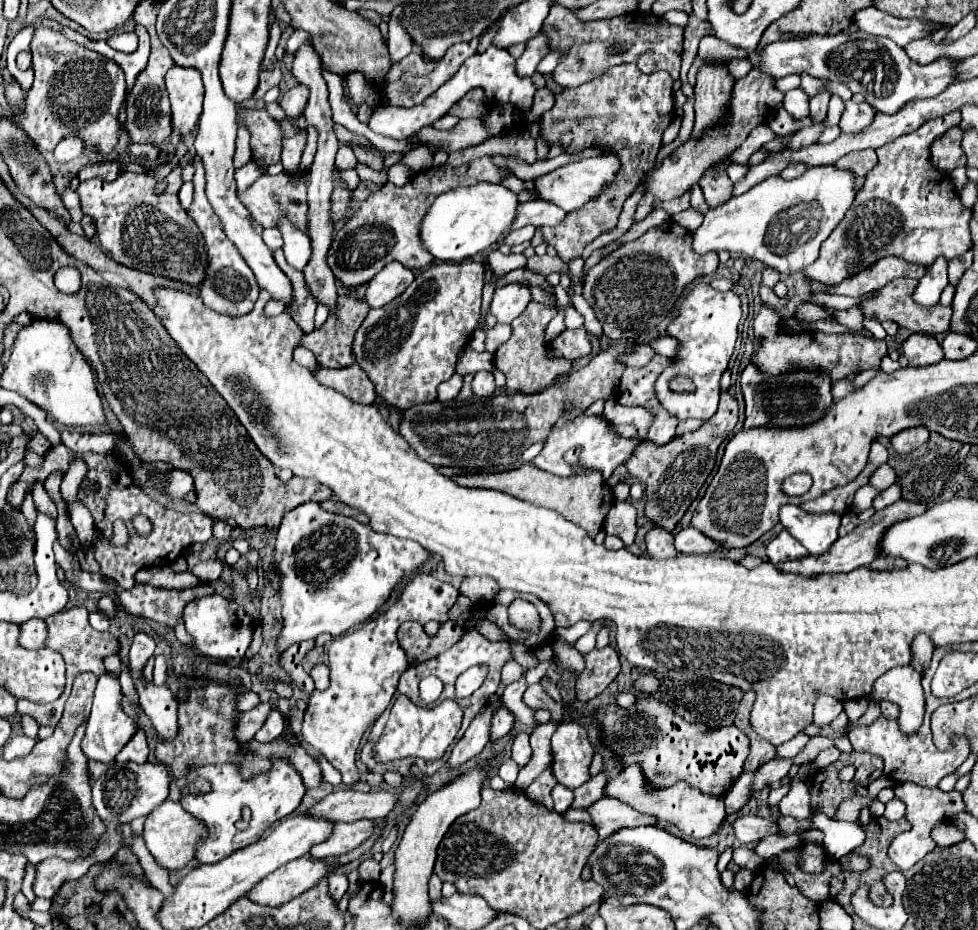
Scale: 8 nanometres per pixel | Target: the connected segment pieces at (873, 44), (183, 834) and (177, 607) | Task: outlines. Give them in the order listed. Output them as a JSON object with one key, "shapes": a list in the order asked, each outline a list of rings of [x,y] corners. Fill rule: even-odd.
{"shapes":[[[[840,32],[834,36],[808,36],[772,42],[750,56],[752,66],[764,70],[764,74],[770,74],[772,78],[808,72],[822,80],[842,82],[854,94],[864,94],[866,102],[884,114],[896,114],[896,110],[916,98],[932,98],[944,92],[948,84],[956,82],[956,60],[958,58],[938,58],[936,62],[920,66],[912,62],[908,54],[904,54],[904,48],[896,46],[890,38],[864,32]]],[[[168,800],[152,810],[152,814],[148,814],[142,836],[160,866],[168,870],[178,870],[196,858],[196,842],[202,842],[202,838],[208,836],[208,826],[204,826],[204,822],[196,822],[196,818],[192,818],[192,814],[188,814],[178,802]]],[[[138,584],[132,589],[124,589],[118,585],[115,594],[116,602],[120,602],[120,606],[126,612],[140,614],[156,622],[174,626],[176,620],[182,616],[182,608],[192,598],[214,594],[214,588],[210,584],[202,584],[186,590],[166,590],[148,584]]]]}

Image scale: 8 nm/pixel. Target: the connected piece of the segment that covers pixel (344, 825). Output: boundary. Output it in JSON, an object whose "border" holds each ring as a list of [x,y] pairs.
{"border":[[[356,820],[356,822],[338,822],[334,826],[334,832],[328,840],[322,844],[312,846],[310,854],[316,858],[326,858],[326,856],[340,856],[356,850],[360,844],[364,844],[370,836],[372,830],[376,828],[376,820]]]}

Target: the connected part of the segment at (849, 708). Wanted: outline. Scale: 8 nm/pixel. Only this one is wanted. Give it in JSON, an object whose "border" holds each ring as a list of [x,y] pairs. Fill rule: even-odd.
{"border":[[[860,698],[860,700],[852,700],[852,702],[846,702],[844,704],[844,712],[848,714],[848,718],[850,720],[858,720],[864,712],[866,712],[866,708],[868,708],[868,698]]]}

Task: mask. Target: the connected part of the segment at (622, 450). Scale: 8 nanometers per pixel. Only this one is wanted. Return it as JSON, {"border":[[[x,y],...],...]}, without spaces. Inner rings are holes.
{"border":[[[584,412],[578,414],[574,420],[570,418],[560,418],[560,422],[556,422],[556,426],[550,430],[548,438],[544,440],[544,448],[542,452],[532,460],[532,464],[536,464],[536,468],[546,470],[550,474],[556,476],[570,476],[572,468],[562,460],[564,450],[568,448],[582,448],[582,466],[584,468],[598,468],[602,470],[604,480],[608,480],[612,476],[612,472],[624,464],[636,450],[636,446],[642,442],[638,436],[634,438],[624,438],[618,432],[614,432],[614,422],[608,420],[604,414],[600,416],[586,416]]]}

